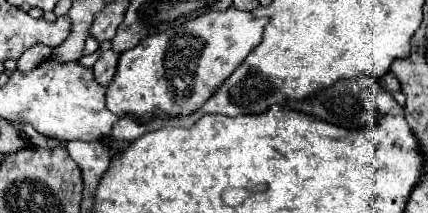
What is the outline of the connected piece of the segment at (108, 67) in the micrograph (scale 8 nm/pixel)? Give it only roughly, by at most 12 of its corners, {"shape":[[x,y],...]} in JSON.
{"shape":[[108,50],[94,64],[94,80],[108,86],[116,74],[118,58]]}

